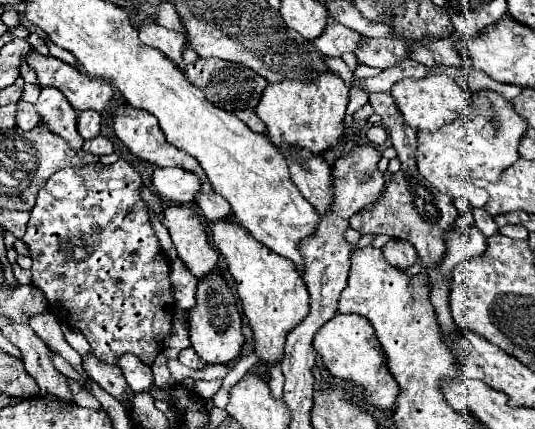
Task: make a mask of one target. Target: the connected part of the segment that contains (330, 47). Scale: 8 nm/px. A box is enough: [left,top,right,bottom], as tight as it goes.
[316,16,360,56]

